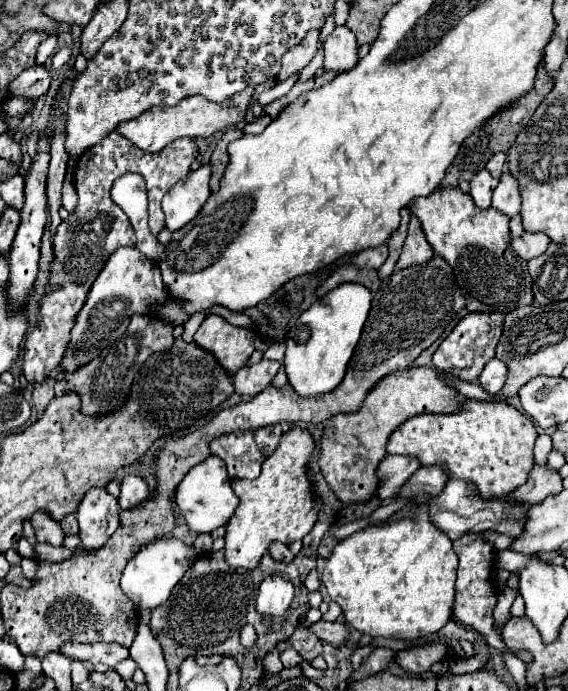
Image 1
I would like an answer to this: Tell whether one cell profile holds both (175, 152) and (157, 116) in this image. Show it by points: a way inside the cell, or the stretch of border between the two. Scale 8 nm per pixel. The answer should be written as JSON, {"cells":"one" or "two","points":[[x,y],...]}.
{"cells":"two","points":[[124,137],[131,141],[132,145],[148,153],[159,153],[161,150],[164,150],[164,147],[176,141],[176,139],[190,138],[195,140]]}

